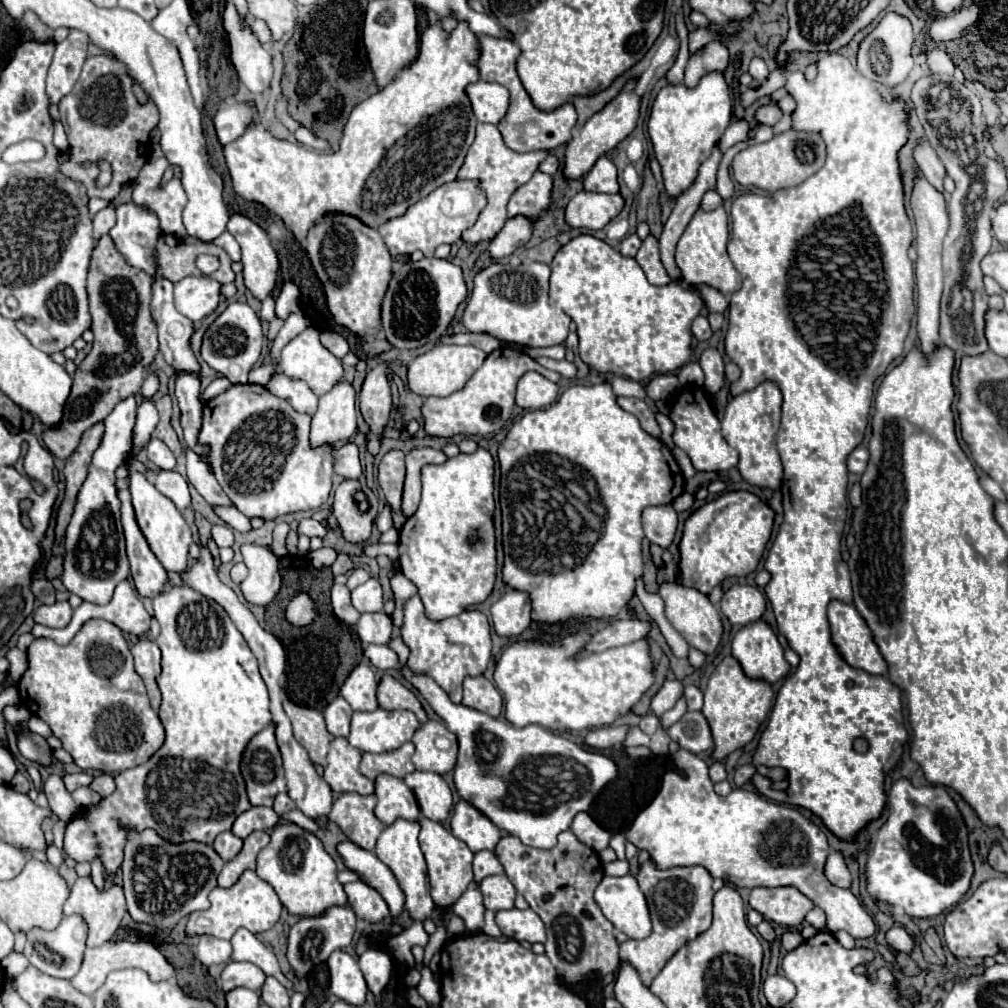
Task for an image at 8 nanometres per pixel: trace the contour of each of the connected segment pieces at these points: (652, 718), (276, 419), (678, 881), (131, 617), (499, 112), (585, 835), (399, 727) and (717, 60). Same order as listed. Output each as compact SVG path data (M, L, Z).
M646 714L646 716L642 716L640 718L640 730L642 732L646 732L646 734L654 734L656 732L656 728L658 728L658 716L656 714Z
M230 386L204 404L198 442L208 446L214 476L232 504L248 518L276 520L298 510L320 508L332 490L330 446L310 448L310 416L298 414L264 386Z
M650 860L642 864L636 876L652 918L652 934L644 940L626 940L620 944L620 958L628 960L640 974L642 982L650 986L664 964L682 948L686 942L698 938L710 928L712 922L712 876L702 866L658 870Z
M122 580L122 582L116 586L114 598L112 598L108 604L96 606L96 604L90 604L90 602L82 602L82 604L74 610L74 616L72 616L72 620L70 620L70 624L68 624L66 628L58 628L58 630L56 630L56 628L48 628L48 626L36 624L36 626L32 628L32 634L34 634L36 638L44 636L44 638L52 638L52 640L58 642L58 644L68 644L68 642L76 636L76 632L80 630L80 626L82 626L86 620L90 620L90 618L104 618L104 620L116 624L122 632L128 632L128 634L134 634L134 636L144 636L144 634L150 630L150 614L148 614L146 608L142 606L142 602L140 602L140 598L136 596L132 584L130 584L128 580Z
M478 80L466 88L478 122L498 124L508 110L508 90L496 82Z
M578 812L578 814L574 816L572 832L574 832L586 846L590 846L590 848L596 850L596 852L604 850L604 848L608 846L608 842L610 842L610 834L608 834L602 826L598 826L598 824L590 818L588 812Z
M408 710L354 712L348 742L360 752L390 752L408 742L418 728L416 716Z
M710 42L702 52L692 54L692 58L686 64L686 74L684 74L684 84L688 88L698 86L702 76L710 72L724 72L728 68L728 48L720 42Z

